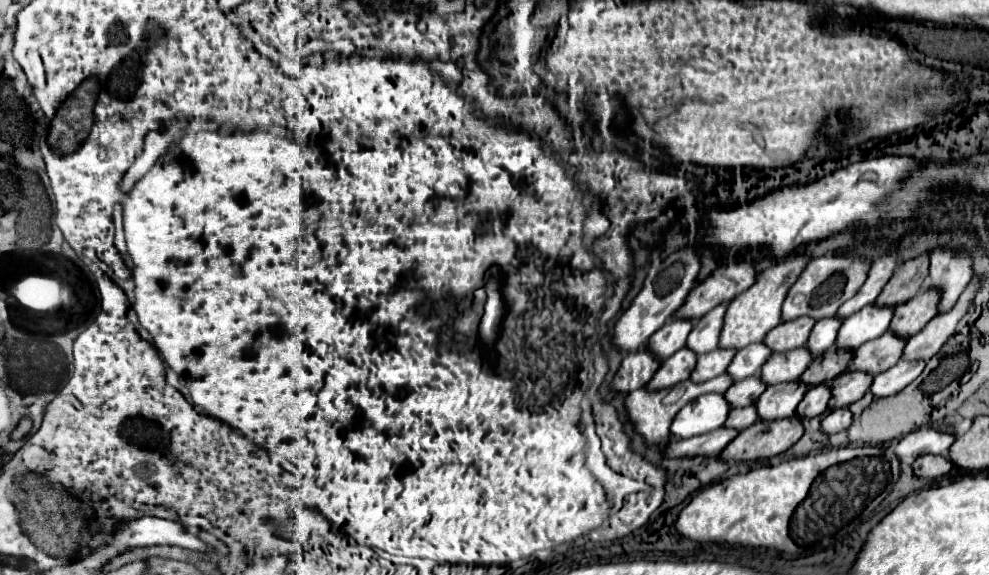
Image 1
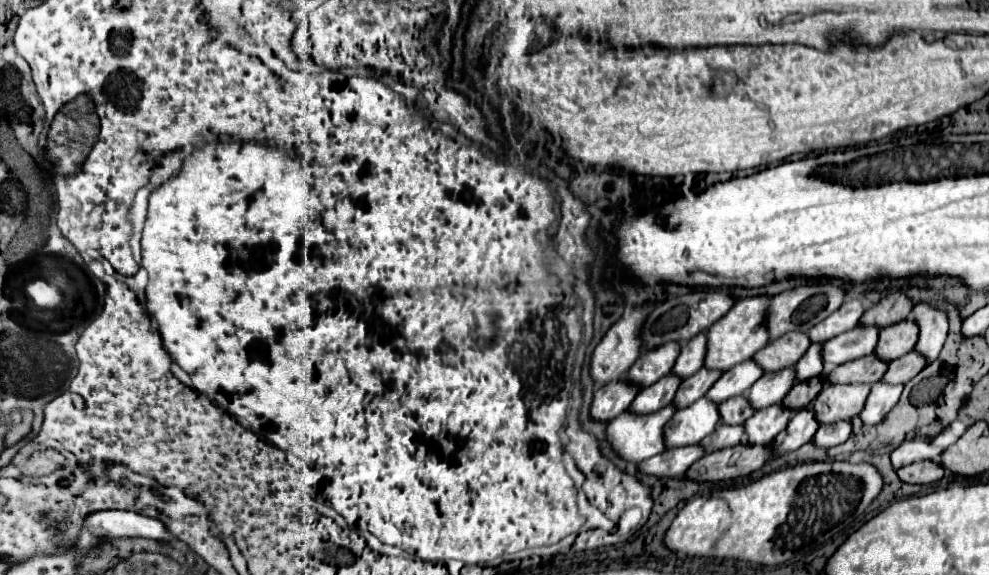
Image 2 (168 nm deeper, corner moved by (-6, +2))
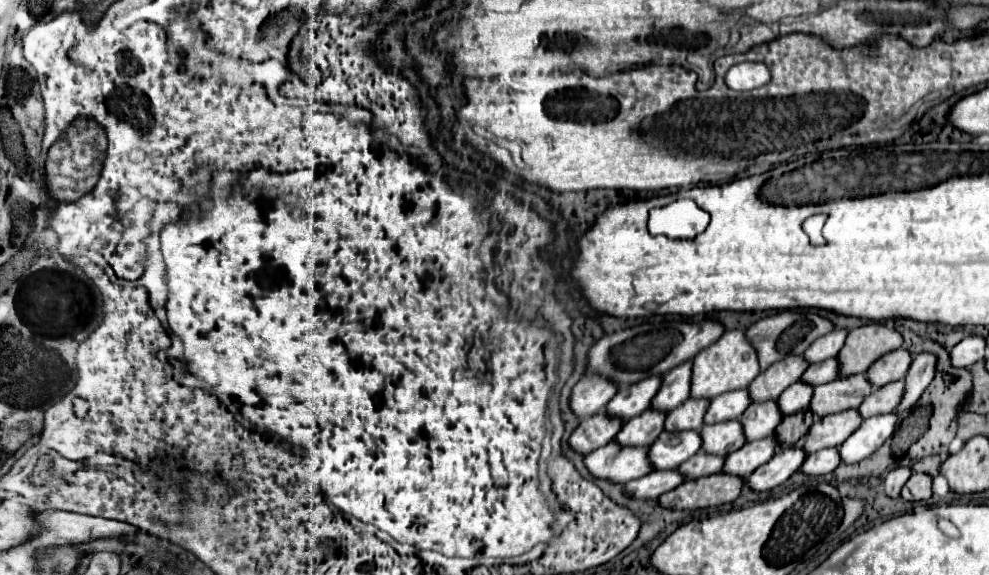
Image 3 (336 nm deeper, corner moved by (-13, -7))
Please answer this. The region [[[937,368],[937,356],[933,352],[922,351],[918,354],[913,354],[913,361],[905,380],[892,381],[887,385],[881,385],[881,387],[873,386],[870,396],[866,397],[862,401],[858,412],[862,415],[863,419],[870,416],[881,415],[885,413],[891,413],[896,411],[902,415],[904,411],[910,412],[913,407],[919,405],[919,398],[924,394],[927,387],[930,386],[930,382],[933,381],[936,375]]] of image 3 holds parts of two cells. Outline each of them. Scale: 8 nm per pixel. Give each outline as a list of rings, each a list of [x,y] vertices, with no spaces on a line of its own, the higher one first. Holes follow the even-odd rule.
[[[922,351],[913,354],[913,361],[908,374],[905,377],[906,392],[899,403],[896,413],[902,415],[904,411],[910,412],[913,407],[919,405],[919,398],[924,394],[930,382],[936,375],[937,356],[933,352]]]
[[[905,380],[892,381],[887,385],[881,387],[873,386],[870,396],[862,401],[858,412],[863,419],[870,416],[891,413],[898,408],[899,403],[902,402],[902,397],[906,392]]]

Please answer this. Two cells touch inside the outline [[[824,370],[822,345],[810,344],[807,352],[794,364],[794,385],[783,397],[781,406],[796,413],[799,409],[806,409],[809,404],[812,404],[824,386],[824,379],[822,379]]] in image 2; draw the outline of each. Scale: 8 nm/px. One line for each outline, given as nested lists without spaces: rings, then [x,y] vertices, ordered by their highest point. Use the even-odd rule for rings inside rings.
[[[810,344],[807,352],[794,364],[794,383],[812,380],[815,376],[822,377],[825,367],[822,361],[822,345]]]
[[[815,376],[812,380],[794,383],[789,393],[783,397],[781,406],[787,407],[794,413],[798,412],[799,409],[806,409],[809,404],[814,402],[823,386],[824,379],[820,376]]]

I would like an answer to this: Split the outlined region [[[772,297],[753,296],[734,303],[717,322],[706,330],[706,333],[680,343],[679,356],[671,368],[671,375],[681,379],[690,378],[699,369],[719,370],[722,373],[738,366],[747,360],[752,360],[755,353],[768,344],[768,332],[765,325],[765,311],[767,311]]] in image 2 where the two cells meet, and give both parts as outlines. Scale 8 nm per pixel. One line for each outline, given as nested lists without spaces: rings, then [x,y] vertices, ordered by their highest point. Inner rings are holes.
[[[753,296],[734,303],[717,322],[706,330],[707,350],[704,354],[703,368],[719,370],[722,373],[738,366],[747,360],[752,360],[755,353],[768,344],[768,332],[765,325],[765,311],[767,311],[772,297]]]
[[[706,333],[680,343],[679,356],[671,368],[671,375],[681,379],[690,378],[703,366],[704,354],[707,350]]]

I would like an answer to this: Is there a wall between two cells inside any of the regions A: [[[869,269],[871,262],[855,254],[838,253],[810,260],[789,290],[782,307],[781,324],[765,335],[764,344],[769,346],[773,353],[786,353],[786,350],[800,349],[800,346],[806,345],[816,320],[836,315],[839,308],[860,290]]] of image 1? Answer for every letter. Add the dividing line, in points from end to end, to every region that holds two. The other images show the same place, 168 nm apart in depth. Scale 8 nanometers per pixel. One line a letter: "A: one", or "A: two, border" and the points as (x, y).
A: two, border (815, 320), (810, 316), (799, 316), (782, 321)

